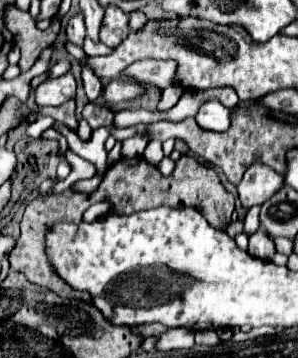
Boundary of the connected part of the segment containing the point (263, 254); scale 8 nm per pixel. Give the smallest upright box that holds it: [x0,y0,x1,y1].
[248,229,276,261]

